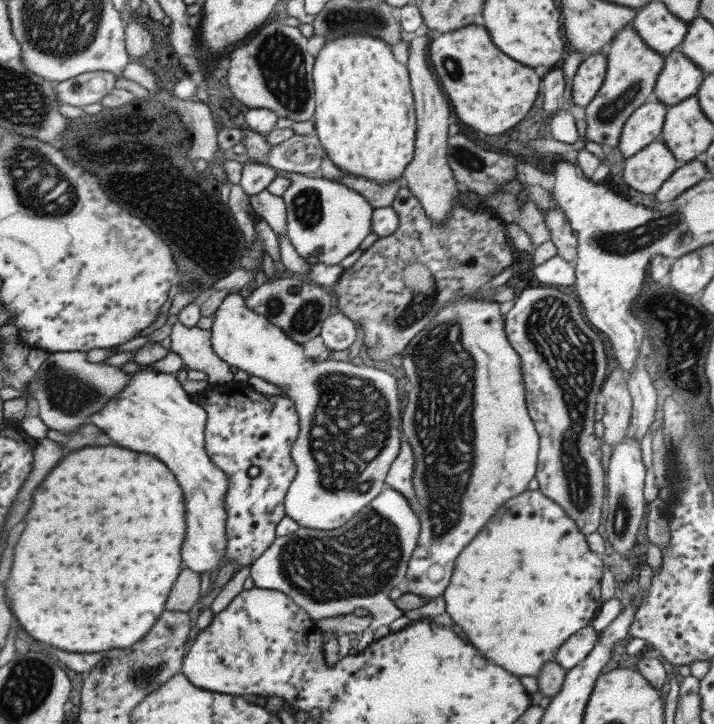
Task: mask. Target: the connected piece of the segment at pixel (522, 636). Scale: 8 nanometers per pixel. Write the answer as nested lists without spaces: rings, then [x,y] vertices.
[[[525,489],[518,495],[507,499],[498,508],[497,512],[487,520],[483,530],[477,532],[477,536],[471,540],[471,544],[467,544],[467,548],[463,548],[463,552],[459,552],[459,556],[455,558],[455,566],[453,566],[449,583],[447,583],[442,592],[445,600],[445,613],[463,630],[463,634],[468,638],[468,642],[493,664],[516,677],[535,676],[544,662],[553,660],[554,654],[567,638],[580,628],[590,625],[591,620],[597,614],[602,604],[599,598],[599,588],[604,569],[602,556],[591,552],[587,547],[585,535],[579,532],[574,521],[567,516],[566,512],[563,512],[562,507],[555,504],[550,498],[543,496],[539,489]]]

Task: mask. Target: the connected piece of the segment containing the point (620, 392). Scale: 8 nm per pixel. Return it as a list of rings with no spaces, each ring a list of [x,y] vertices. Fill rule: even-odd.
[[[617,366],[606,376],[600,390],[605,399],[600,419],[604,428],[602,440],[609,446],[615,446],[625,437],[630,421],[632,398],[626,387],[626,377],[627,374]]]

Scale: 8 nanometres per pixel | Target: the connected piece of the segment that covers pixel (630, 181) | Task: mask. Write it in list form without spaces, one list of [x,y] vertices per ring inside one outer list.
[[[657,139],[626,158],[622,170],[623,182],[643,194],[655,192],[679,166],[666,145]]]

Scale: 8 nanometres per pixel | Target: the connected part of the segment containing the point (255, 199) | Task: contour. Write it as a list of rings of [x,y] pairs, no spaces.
[[[267,189],[261,190],[258,194],[249,195],[248,202],[251,210],[257,213],[270,227],[271,232],[276,236],[286,236],[286,212],[281,197],[275,197]]]

